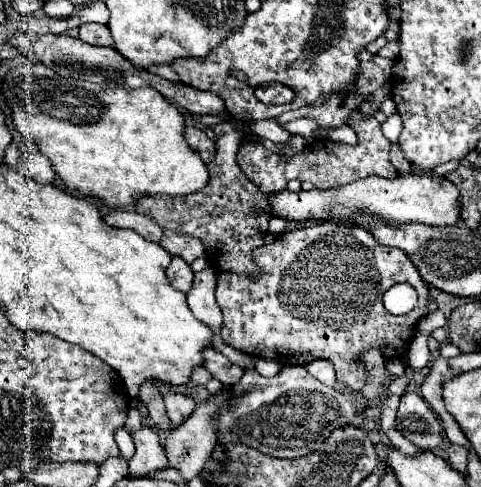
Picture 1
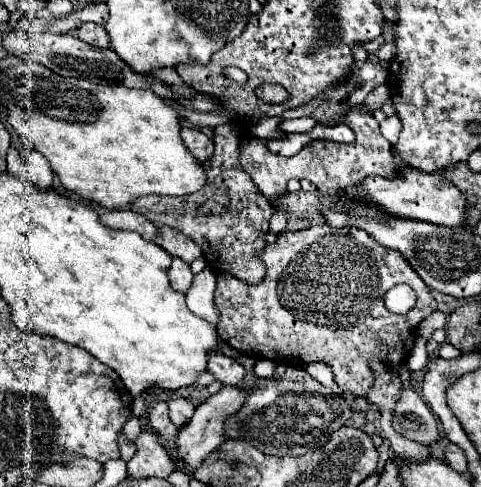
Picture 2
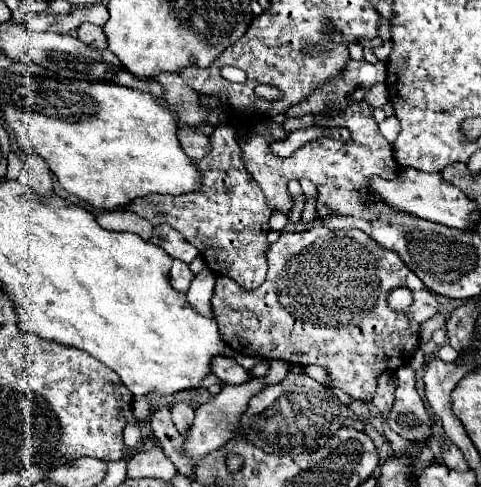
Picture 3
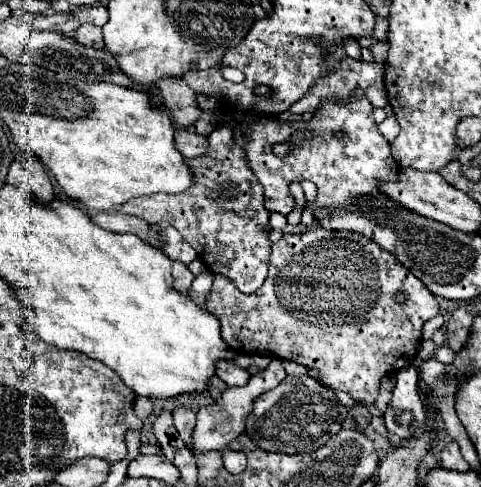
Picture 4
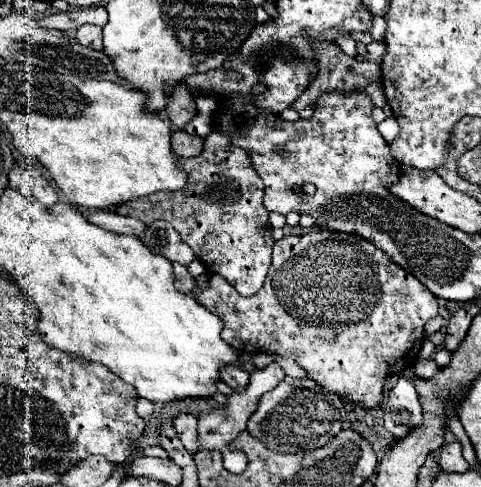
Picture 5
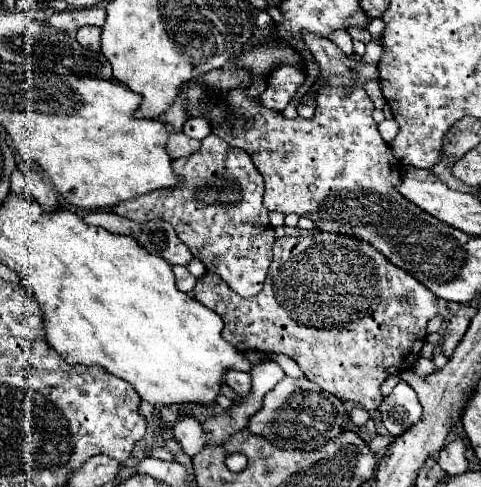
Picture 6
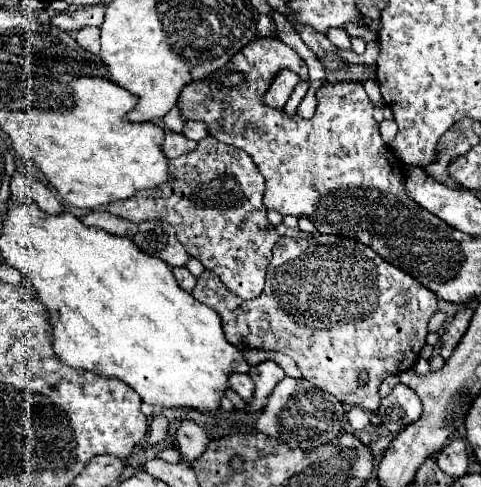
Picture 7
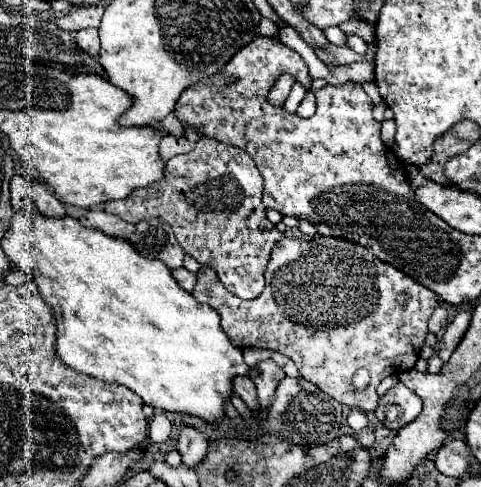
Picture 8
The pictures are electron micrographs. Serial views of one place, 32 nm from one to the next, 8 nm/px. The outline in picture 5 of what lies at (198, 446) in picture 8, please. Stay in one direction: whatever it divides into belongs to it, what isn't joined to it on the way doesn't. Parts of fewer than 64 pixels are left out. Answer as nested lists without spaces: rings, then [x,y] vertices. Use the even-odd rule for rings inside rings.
[[[180,412],[176,418],[174,418],[174,428],[176,428],[176,434],[178,438],[182,440],[184,448],[194,454],[200,450],[200,444],[198,444],[198,420],[194,414],[186,414],[186,412]]]

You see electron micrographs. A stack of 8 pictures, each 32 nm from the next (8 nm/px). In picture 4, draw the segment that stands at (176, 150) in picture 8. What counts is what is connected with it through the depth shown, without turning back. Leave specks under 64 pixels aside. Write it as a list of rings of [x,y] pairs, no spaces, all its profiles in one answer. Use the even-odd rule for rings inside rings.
[[[178,128],[174,132],[174,140],[176,140],[176,150],[180,154],[184,154],[186,158],[196,158],[202,156],[208,148],[206,148],[206,138],[200,134],[192,134],[186,128]]]

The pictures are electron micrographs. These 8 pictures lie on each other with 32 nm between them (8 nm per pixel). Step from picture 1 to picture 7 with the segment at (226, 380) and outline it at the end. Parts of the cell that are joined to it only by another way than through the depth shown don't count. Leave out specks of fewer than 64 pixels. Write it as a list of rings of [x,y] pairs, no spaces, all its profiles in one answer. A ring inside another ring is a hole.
[[[232,374],[230,376],[230,388],[240,394],[244,398],[244,402],[252,402],[252,396],[254,396],[254,384],[252,384],[252,378],[248,374]]]

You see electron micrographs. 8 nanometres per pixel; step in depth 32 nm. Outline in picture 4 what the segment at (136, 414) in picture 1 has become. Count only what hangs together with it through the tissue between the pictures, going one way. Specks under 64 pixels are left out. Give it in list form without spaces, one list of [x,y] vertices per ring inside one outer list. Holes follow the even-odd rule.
[[[128,430],[126,433],[126,446],[128,453],[124,460],[128,460],[128,464],[139,454],[140,448],[140,433],[133,430]]]

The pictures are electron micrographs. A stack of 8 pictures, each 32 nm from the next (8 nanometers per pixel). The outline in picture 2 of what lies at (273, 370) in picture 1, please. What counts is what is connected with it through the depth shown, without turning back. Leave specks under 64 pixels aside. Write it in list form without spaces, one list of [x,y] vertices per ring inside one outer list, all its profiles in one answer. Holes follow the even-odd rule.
[[[260,358],[255,365],[254,372],[259,377],[271,377],[274,372],[274,362],[266,358]]]

